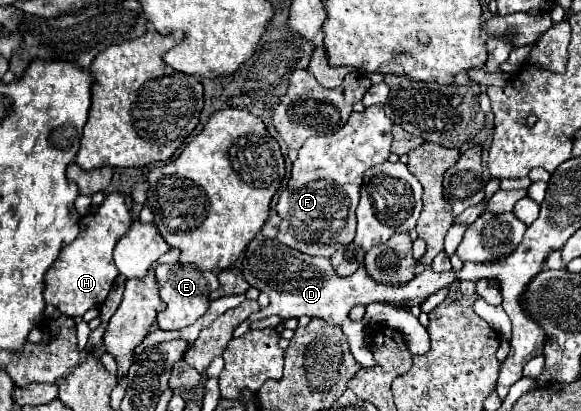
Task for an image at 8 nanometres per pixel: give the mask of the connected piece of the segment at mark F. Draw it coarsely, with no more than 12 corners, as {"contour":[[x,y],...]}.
{"contour":[[383,106],[301,146],[277,240],[331,256],[355,238],[365,170],[391,156]]}

